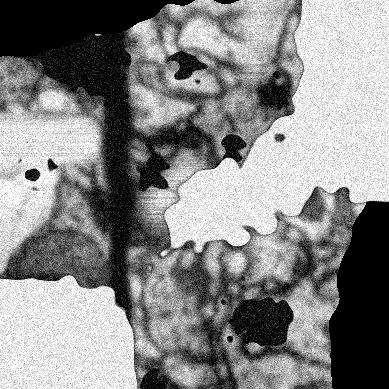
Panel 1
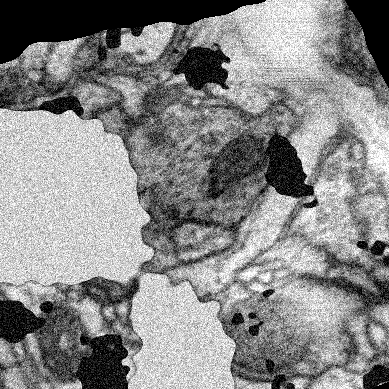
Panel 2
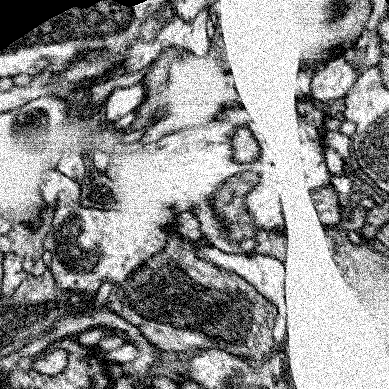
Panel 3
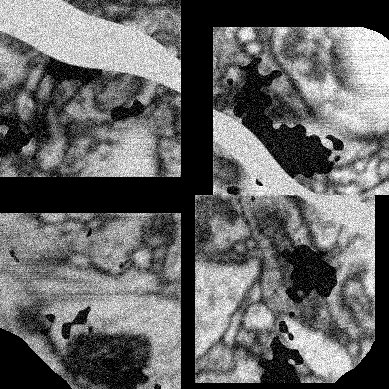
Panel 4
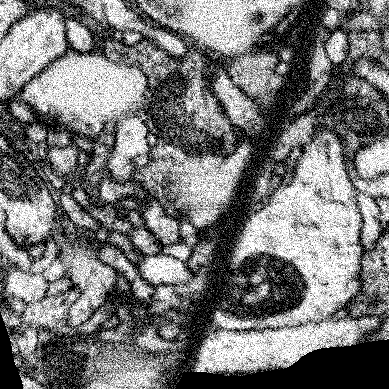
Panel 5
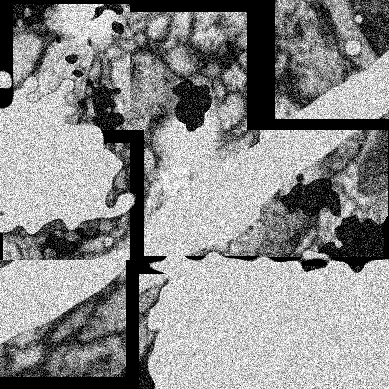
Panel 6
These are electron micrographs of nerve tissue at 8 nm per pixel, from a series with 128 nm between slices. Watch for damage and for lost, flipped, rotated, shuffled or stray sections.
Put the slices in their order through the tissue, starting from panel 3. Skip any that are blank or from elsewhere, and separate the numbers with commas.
3, 4, 5, 2, 6, 1

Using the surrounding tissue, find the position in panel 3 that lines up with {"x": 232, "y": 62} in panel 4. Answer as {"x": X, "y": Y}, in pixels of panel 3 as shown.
{"x": 280, "y": 284}

